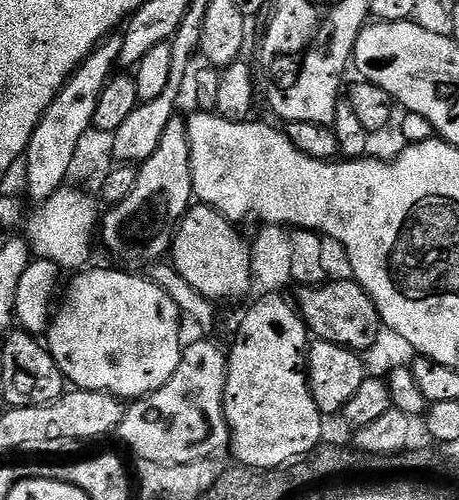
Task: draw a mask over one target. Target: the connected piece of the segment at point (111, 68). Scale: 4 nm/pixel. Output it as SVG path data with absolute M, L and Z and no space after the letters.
M115 33L103 39L94 52L72 73L72 77L60 89L60 93L48 105L46 116L39 121L30 138L30 148L25 153L26 179L30 182L30 195L35 201L52 197L67 182L72 157L80 137L93 128L96 105L111 75L115 74L120 57L121 34Z

